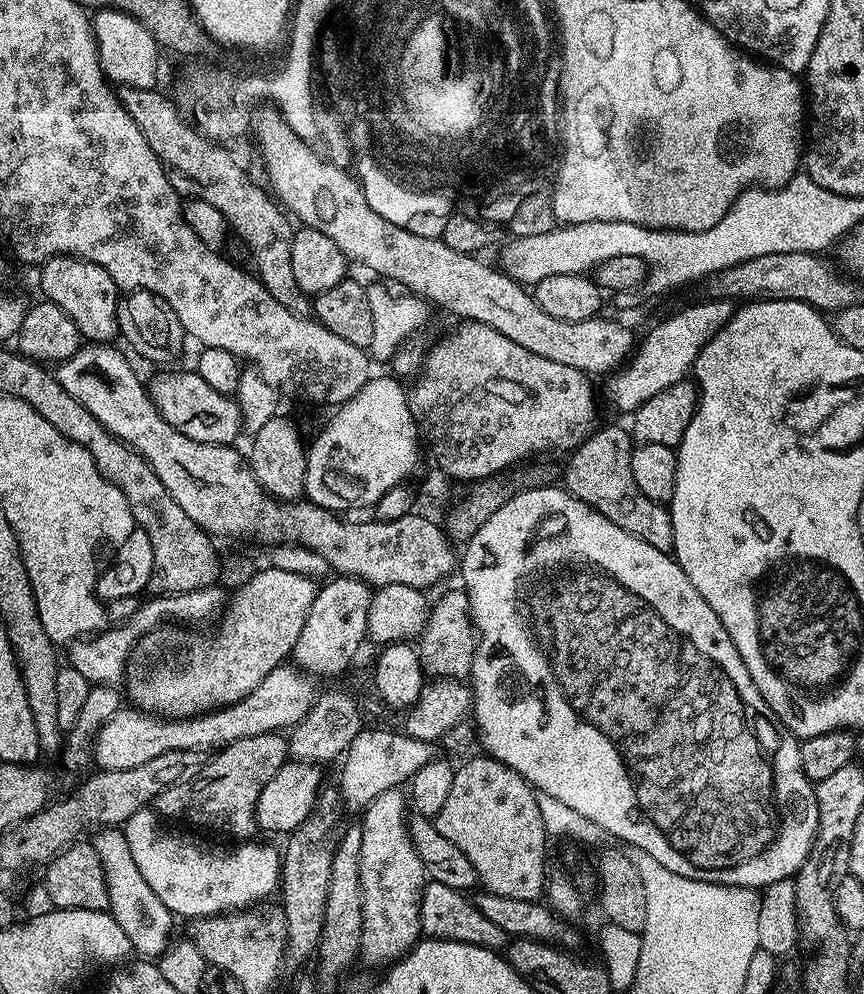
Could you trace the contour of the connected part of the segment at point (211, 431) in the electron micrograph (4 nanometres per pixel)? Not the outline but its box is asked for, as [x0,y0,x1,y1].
[146,370,242,445]

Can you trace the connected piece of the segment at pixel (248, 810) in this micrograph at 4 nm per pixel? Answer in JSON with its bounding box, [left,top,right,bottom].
[154,732,289,842]

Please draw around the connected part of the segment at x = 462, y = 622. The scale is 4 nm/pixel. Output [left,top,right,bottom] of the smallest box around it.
[418,590,474,681]

